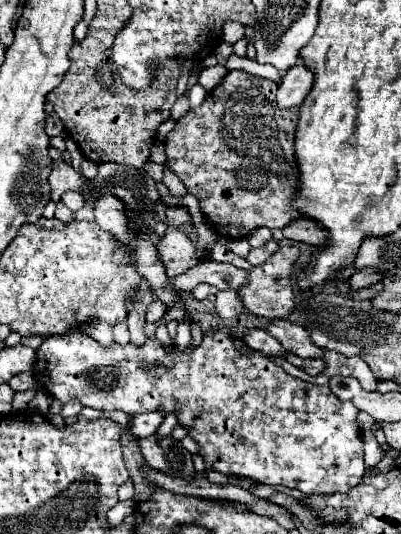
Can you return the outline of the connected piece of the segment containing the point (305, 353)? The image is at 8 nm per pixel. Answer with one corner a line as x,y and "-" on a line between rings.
276,319
266,327
266,331
270,331
284,345
284,349
288,349
290,353
302,359
322,359
324,357
324,351
312,343
310,331
300,325
294,325
286,319

